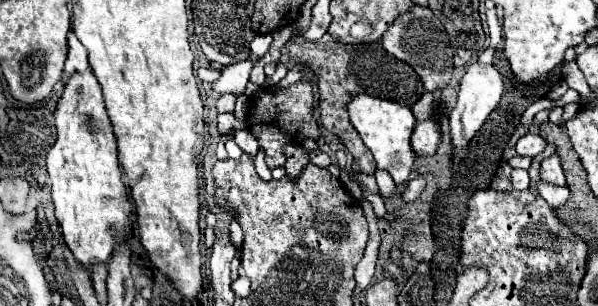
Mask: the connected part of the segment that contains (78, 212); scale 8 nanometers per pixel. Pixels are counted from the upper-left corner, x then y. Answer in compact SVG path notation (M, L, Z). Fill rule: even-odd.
M91 69L85 73L75 73L67 81L65 91L59 97L57 107L53 111L53 117L55 117L55 127L57 127L57 141L53 149L47 153L47 173L51 181L55 217L61 225L63 239L83 265L87 265L89 259L109 261L115 245L119 245L121 239L127 237L125 229L131 223L129 221L131 203L127 199L127 187L123 185L123 175L117 161L117 139L113 135L113 125L105 109L99 81L95 79Z

